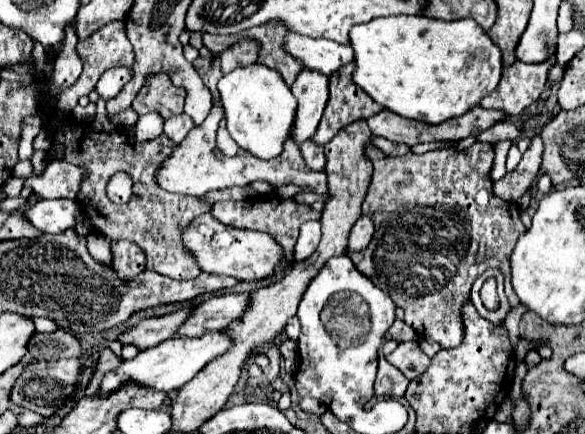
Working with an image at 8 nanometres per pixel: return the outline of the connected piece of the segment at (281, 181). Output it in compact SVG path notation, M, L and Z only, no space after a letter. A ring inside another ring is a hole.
M217 101L209 113L209 117L205 119L205 123L201 127L195 127L189 131L189 135L173 149L173 153L161 163L161 167L157 169L155 175L155 183L157 187L161 187L163 191L169 193L181 193L181 195L191 195L191 197L201 197L209 191L215 189L225 189L225 187L245 187L253 181L269 181L271 185L279 187L279 185L309 185L313 187L319 195L327 193L327 175L325 171L313 171L305 165L301 151L297 147L295 141L287 141L285 149L281 153L281 157L273 159L273 161L257 161L255 157L249 157L249 153L239 153L237 157L223 157L215 153L215 133L217 133L217 125L223 117L223 107L221 101Z

